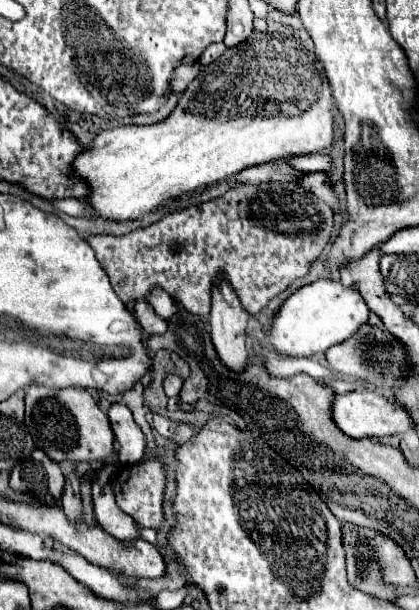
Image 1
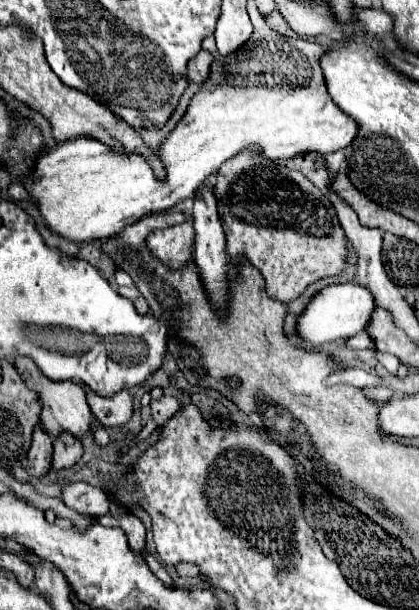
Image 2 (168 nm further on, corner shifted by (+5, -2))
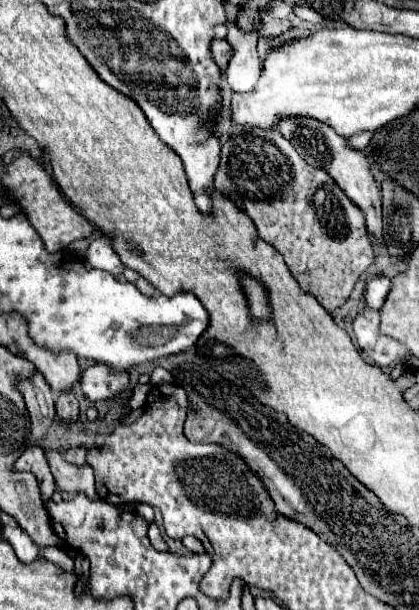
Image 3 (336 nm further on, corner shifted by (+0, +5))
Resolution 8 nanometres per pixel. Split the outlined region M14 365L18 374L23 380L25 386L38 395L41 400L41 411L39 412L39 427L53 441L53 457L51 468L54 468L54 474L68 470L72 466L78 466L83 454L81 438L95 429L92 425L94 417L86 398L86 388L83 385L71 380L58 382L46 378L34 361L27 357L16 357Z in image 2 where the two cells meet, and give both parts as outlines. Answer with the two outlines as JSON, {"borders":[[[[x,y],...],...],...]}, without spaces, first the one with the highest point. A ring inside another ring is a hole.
{"borders":[[[[16,357],[14,365],[25,386],[37,394],[41,400],[39,427],[48,434],[52,441],[56,441],[57,436],[60,436],[62,432],[81,439],[84,434],[95,429],[95,426],[92,425],[94,417],[86,398],[86,388],[83,385],[71,380],[63,380],[62,382],[49,380],[38,370],[34,361],[27,357]]],[[[62,432],[57,436],[56,441],[53,441],[53,457],[51,468],[54,468],[54,474],[68,470],[72,466],[78,466],[78,461],[81,461],[83,454],[83,446],[81,440],[70,435],[67,432]]]]}

